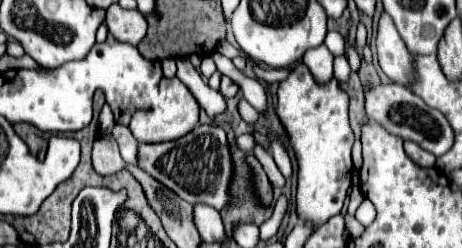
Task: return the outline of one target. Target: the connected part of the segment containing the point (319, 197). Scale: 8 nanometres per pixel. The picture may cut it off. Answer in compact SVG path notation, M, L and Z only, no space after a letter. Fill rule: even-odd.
M299 62L287 80L279 84L277 114L291 138L291 146L297 154L297 214L299 220L321 226L331 216L341 212L347 190L351 186L351 148L355 136L347 120L349 96L341 84L331 78L319 84L311 70Z

